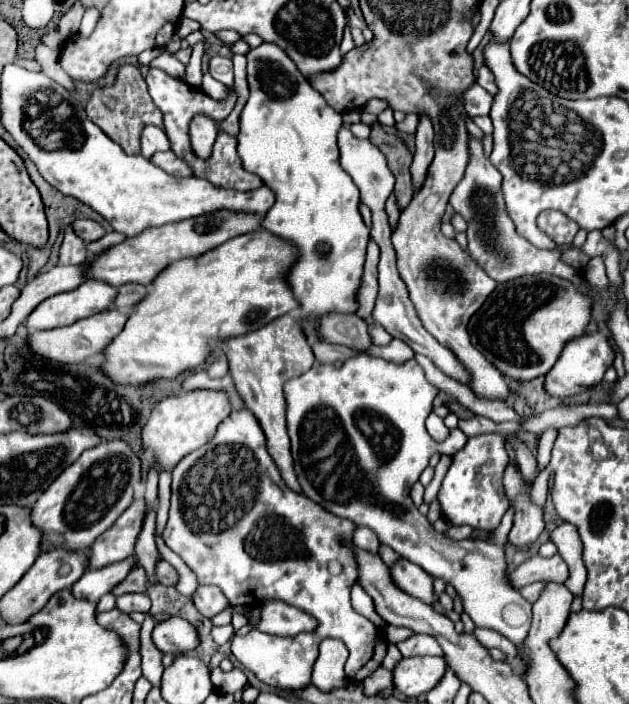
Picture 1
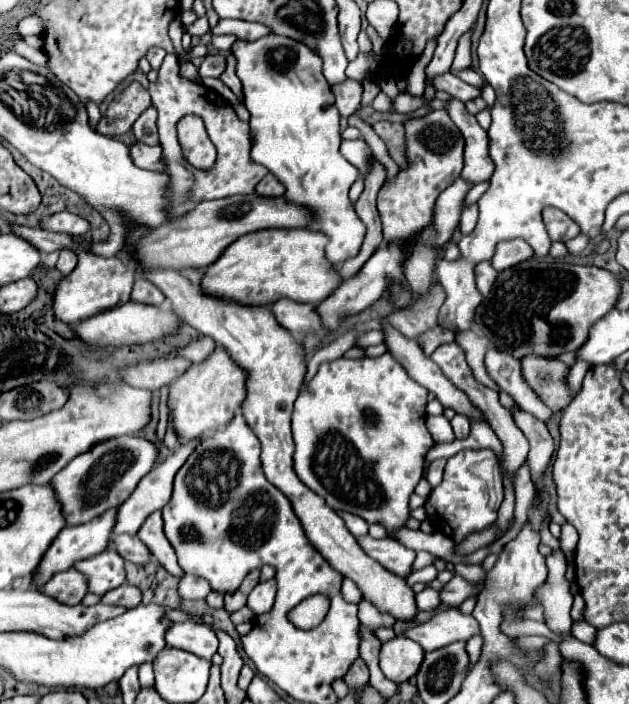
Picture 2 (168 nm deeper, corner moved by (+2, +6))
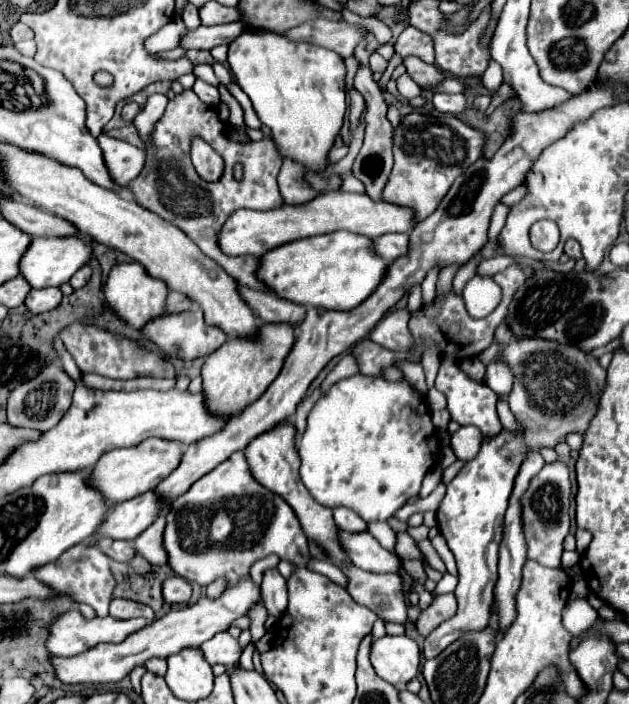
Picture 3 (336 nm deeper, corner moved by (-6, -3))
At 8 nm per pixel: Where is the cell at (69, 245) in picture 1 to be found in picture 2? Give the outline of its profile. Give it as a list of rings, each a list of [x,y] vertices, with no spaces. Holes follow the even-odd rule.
[[[61,250],[59,262],[57,262],[57,270],[63,276],[67,276],[67,274],[71,274],[71,270],[75,270],[75,266],[77,266],[77,256],[71,250]]]

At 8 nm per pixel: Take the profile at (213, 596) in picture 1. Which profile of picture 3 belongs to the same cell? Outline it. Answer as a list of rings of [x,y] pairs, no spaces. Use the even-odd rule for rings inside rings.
[[[169,577],[163,583],[163,597],[167,603],[189,603],[191,585],[183,577]]]

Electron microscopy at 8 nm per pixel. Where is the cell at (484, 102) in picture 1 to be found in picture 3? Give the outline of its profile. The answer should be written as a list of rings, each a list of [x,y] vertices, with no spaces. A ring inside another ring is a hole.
[[[407,57],[403,61],[403,65],[407,67],[409,77],[413,77],[413,81],[423,89],[433,89],[433,87],[441,85],[445,79],[445,73],[439,67],[427,65],[427,63],[419,61],[417,57]]]

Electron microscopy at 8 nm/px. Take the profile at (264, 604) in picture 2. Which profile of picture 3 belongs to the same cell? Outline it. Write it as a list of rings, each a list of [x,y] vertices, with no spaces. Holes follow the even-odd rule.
[[[269,569],[263,573],[261,597],[269,615],[273,617],[283,615],[287,605],[287,585],[285,585],[285,579],[277,573],[277,569]]]

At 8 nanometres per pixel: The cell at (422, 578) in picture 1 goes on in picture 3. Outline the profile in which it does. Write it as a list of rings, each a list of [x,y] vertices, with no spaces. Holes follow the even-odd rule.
[[[341,531],[341,543],[349,551],[349,559],[355,567],[371,573],[399,573],[401,559],[399,555],[383,549],[371,533],[349,535]]]

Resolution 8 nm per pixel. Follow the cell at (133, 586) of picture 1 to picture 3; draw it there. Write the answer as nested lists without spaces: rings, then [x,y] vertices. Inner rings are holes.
[[[85,543],[75,545],[69,551],[65,551],[55,563],[49,563],[47,567],[39,567],[39,571],[35,571],[33,575],[37,579],[43,579],[45,583],[51,583],[55,591],[69,595],[77,603],[91,605],[99,617],[107,615],[109,603],[113,599],[113,591],[115,591],[115,577],[109,569],[109,557],[101,549],[87,547]]]

